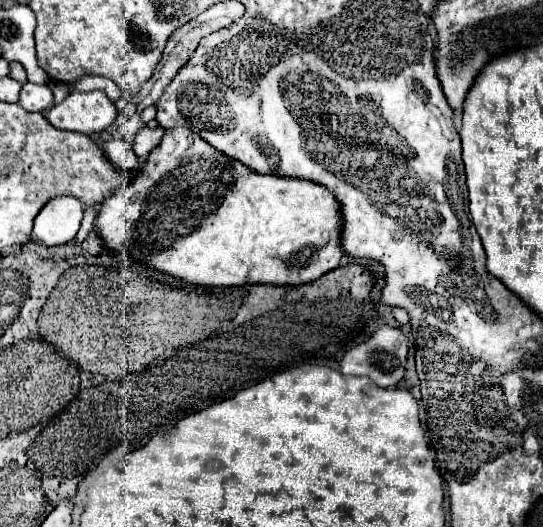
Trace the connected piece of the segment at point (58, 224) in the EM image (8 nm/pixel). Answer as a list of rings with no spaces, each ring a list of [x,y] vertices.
[[[60,196],[46,202],[34,220],[32,238],[44,246],[62,246],[74,240],[82,222],[82,204],[72,196]]]

